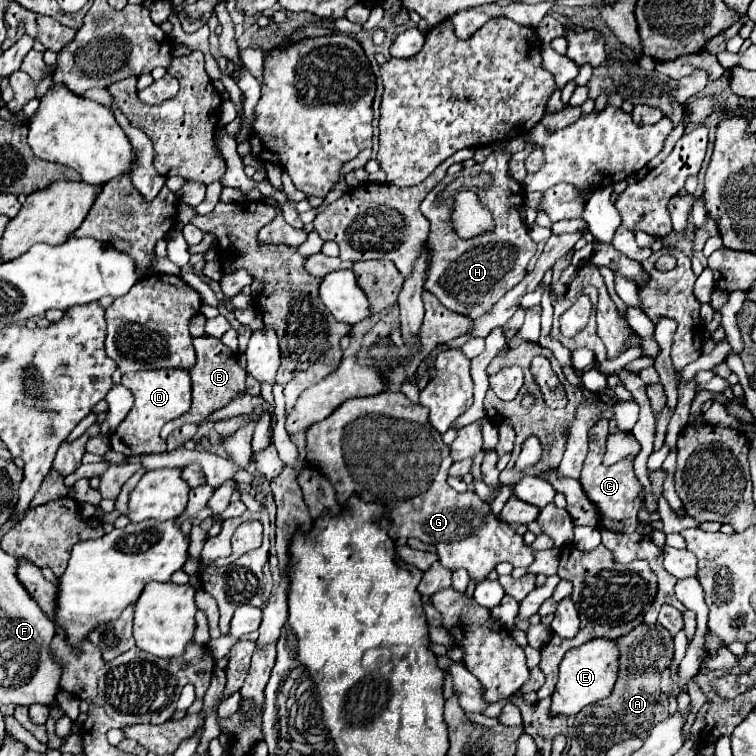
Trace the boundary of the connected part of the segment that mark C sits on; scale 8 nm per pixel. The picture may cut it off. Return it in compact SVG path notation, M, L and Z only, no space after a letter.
M608 419L598 421L590 429L590 433L588 433L590 451L588 451L588 461L586 461L588 473L582 473L580 483L586 489L586 495L590 497L590 501L594 501L598 505L598 509L602 509L602 527L600 527L602 545L614 553L614 561L632 563L634 559L646 559L650 563L652 571L658 575L658 595L656 595L656 599L652 603L652 609L648 611L648 615L644 619L646 623L656 623L656 617L658 617L658 611L660 611L662 603L670 603L678 611L684 611L684 605L680 605L680 601L674 595L674 585L676 585L678 579L674 579L674 575L666 573L666 569L662 567L662 559L658 559L662 551L650 541L650 537L640 535L636 531L636 527L638 527L636 513L638 513L642 501L640 501L640 483L638 483L638 479L634 475L634 467L632 467L634 457L624 457L622 461L618 461L614 465L604 465L602 461L604 453L606 453L608 430Z

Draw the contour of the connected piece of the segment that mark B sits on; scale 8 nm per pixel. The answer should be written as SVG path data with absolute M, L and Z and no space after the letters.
M198 337L198 339L194 339L194 349L196 349L196 365L190 371L192 373L192 407L190 407L188 413L180 415L178 419L168 421L162 427L163 440L166 440L174 429L178 429L178 427L182 427L186 423L200 423L214 409L224 407L236 393L244 391L246 371L238 365L236 353L232 353L220 339L214 339L214 337Z

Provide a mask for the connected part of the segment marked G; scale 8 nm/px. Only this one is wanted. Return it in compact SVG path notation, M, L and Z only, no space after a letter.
M384 391L372 397L350 399L348 403L342 403L330 417L314 423L308 429L306 437L306 457L322 465L322 473L330 477L330 483L336 489L336 499L340 505L344 505L352 493L358 493L360 497L364 497L364 501L386 505L392 519L390 537L416 537L424 543L436 545L440 563L446 569L466 569L476 583L484 581L488 573L502 561L510 563L512 567L526 569L534 563L536 551L554 547L550 537L546 537L544 533L536 537L532 545L526 545L522 535L518 535L508 523L494 515L490 505L482 501L476 493L458 493L446 483L452 465L448 445L442 441L442 435L430 425L428 409L410 403L410 399L404 397L402 393Z

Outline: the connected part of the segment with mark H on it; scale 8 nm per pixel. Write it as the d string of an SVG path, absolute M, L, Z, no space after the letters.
M494 151L488 157L488 173L494 175L492 185L486 189L475 186L466 188L477 193L480 203L494 215L494 229L492 231L482 233L480 237L474 237L474 239L456 237L456 233L452 231L452 225L450 225L450 207L454 196L448 198L445 209L434 207L436 193L440 193L448 185L448 181L452 181L450 177L442 179L424 197L424 201L420 205L422 213L426 217L430 217L430 225L436 227L436 233L430 233L430 239L428 239L428 249L430 249L428 253L430 255L426 257L428 267L426 267L424 287L430 293L434 293L450 311L466 313L468 317L474 317L474 319L488 313L492 309L492 305L506 291L510 291L514 285L518 285L524 279L528 261L536 253L536 243L528 235L528 227L520 217L520 205L524 203L526 193L518 181L508 177L508 173L506 173L508 159L510 159L508 153Z

